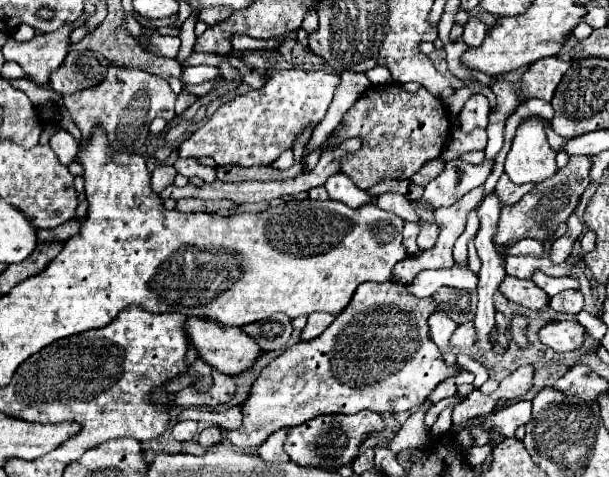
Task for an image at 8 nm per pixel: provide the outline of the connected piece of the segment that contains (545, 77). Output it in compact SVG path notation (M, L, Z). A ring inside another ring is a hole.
M544 57L528 67L528 71L520 79L520 91L526 99L544 99L552 101L554 89L558 87L562 75L570 67L568 61L562 61L560 57Z

